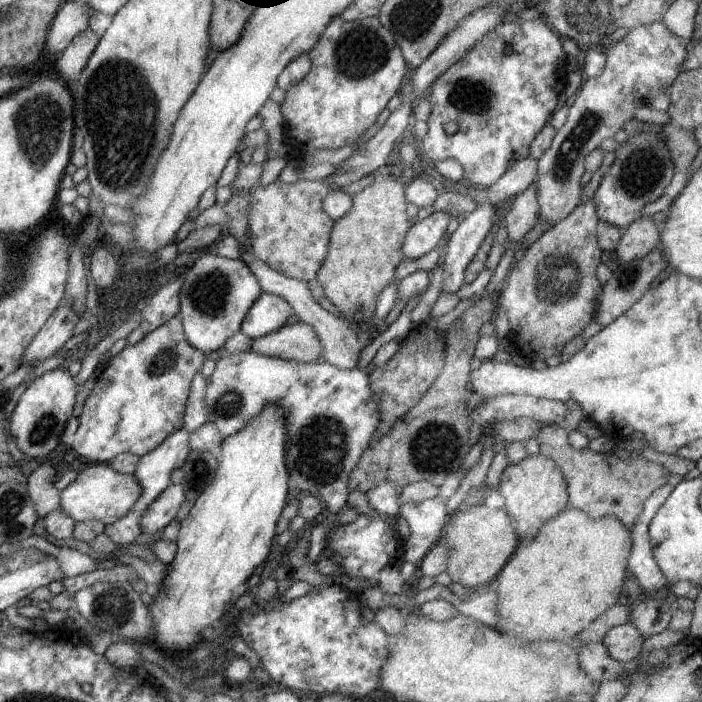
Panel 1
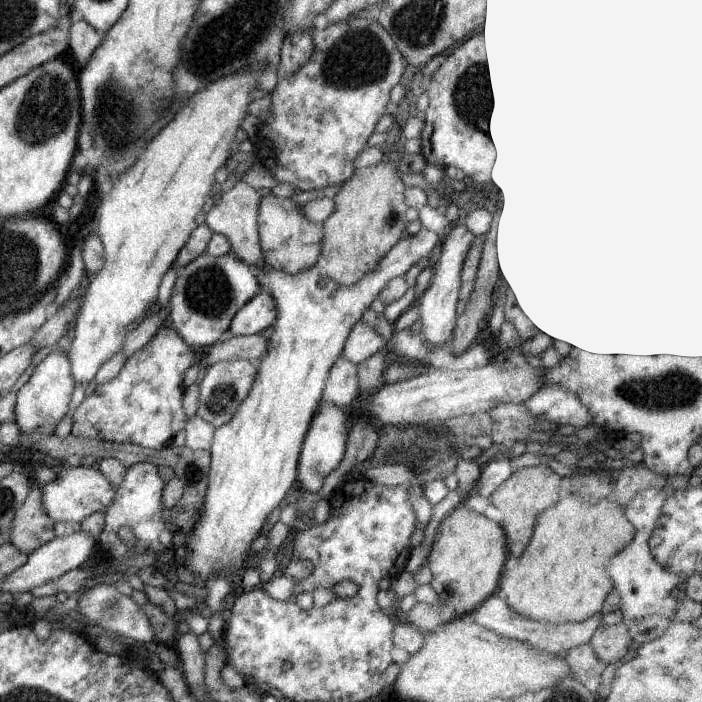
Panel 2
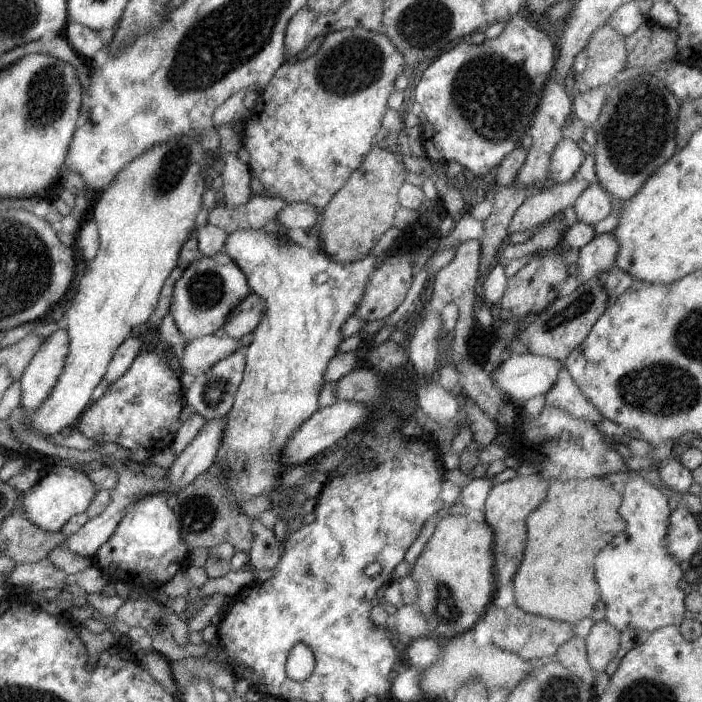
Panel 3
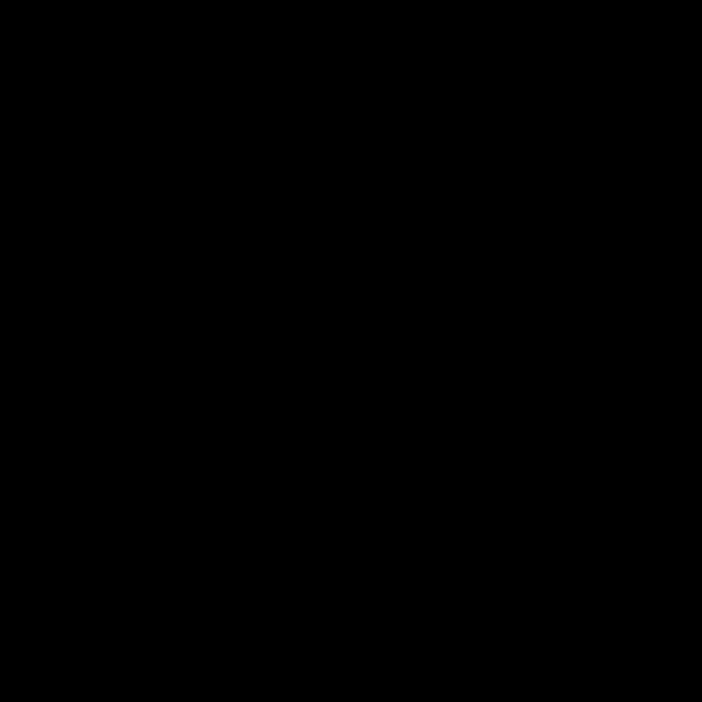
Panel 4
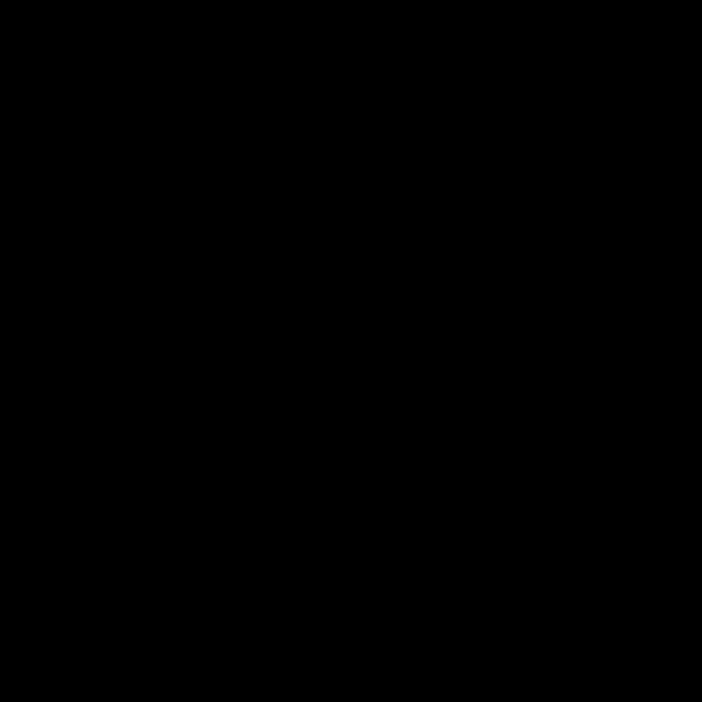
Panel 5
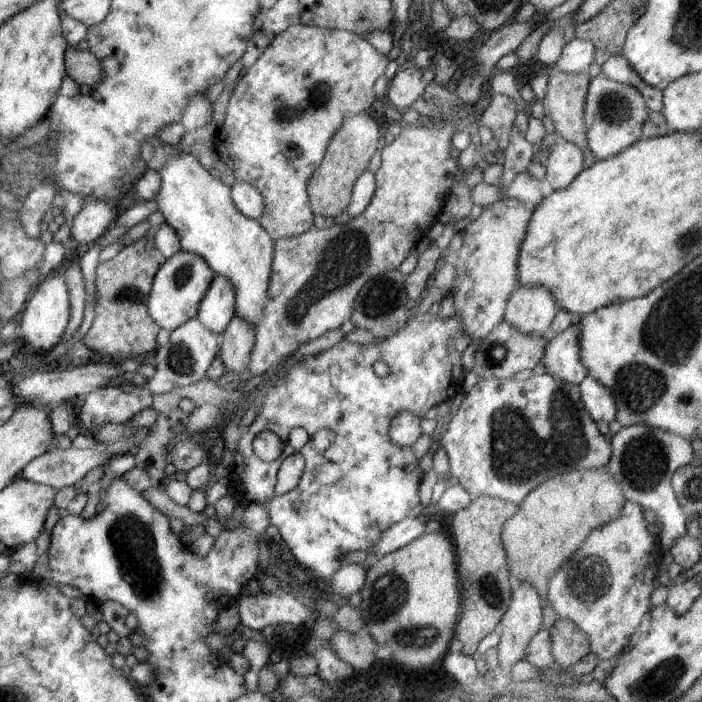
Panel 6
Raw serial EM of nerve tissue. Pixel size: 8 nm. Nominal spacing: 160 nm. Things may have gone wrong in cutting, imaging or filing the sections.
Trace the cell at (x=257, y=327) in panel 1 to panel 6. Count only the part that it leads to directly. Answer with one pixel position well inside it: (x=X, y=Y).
(x=218, y=309)

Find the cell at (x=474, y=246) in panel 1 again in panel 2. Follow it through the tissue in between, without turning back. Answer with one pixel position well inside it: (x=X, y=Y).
(x=438, y=312)

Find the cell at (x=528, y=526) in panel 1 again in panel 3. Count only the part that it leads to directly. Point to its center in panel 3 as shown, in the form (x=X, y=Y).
(x=509, y=503)

